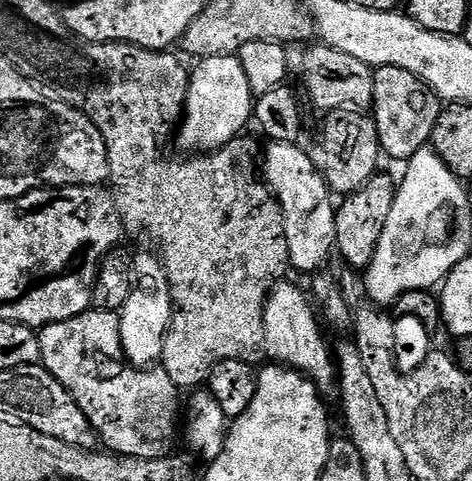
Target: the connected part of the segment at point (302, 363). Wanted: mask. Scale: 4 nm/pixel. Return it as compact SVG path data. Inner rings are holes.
M278 283L266 299L263 353L272 359L269 361L283 367L293 368L294 371L307 376L318 387L319 393L333 393L336 388L336 360L332 355L332 348L329 348L322 340L314 340L314 336L324 332L320 317L311 297L290 283Z

